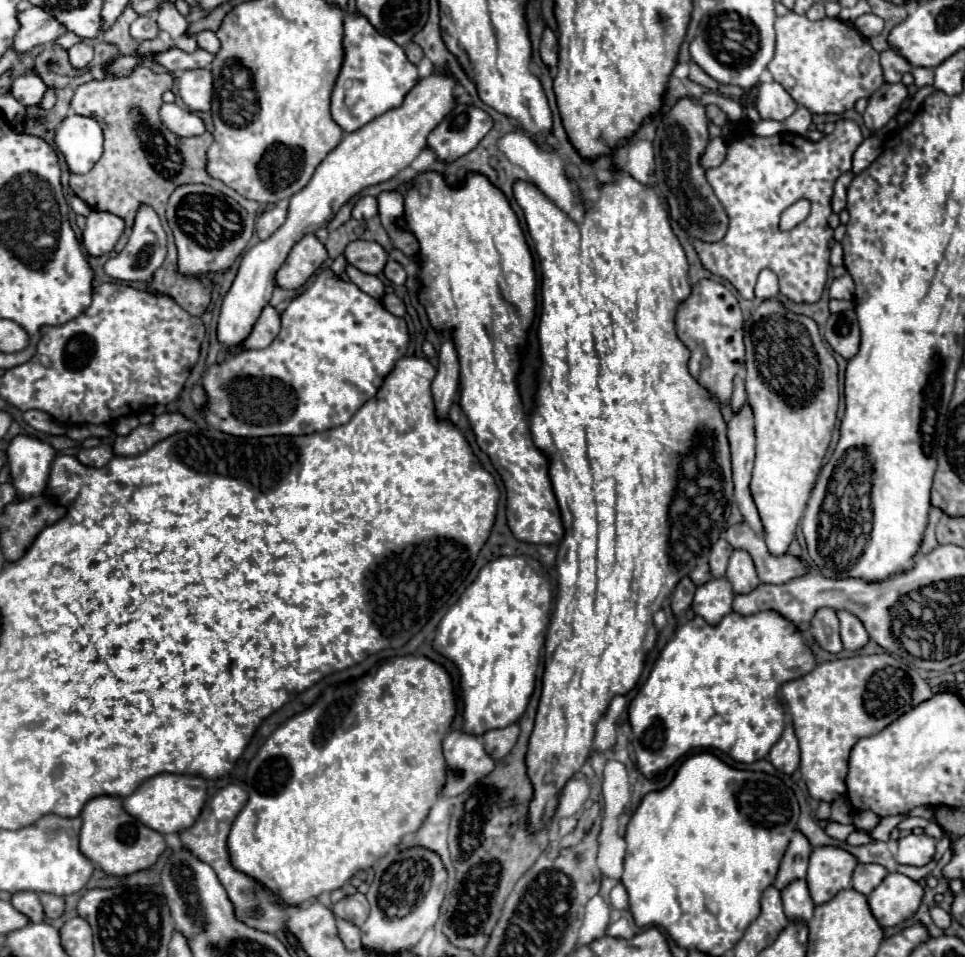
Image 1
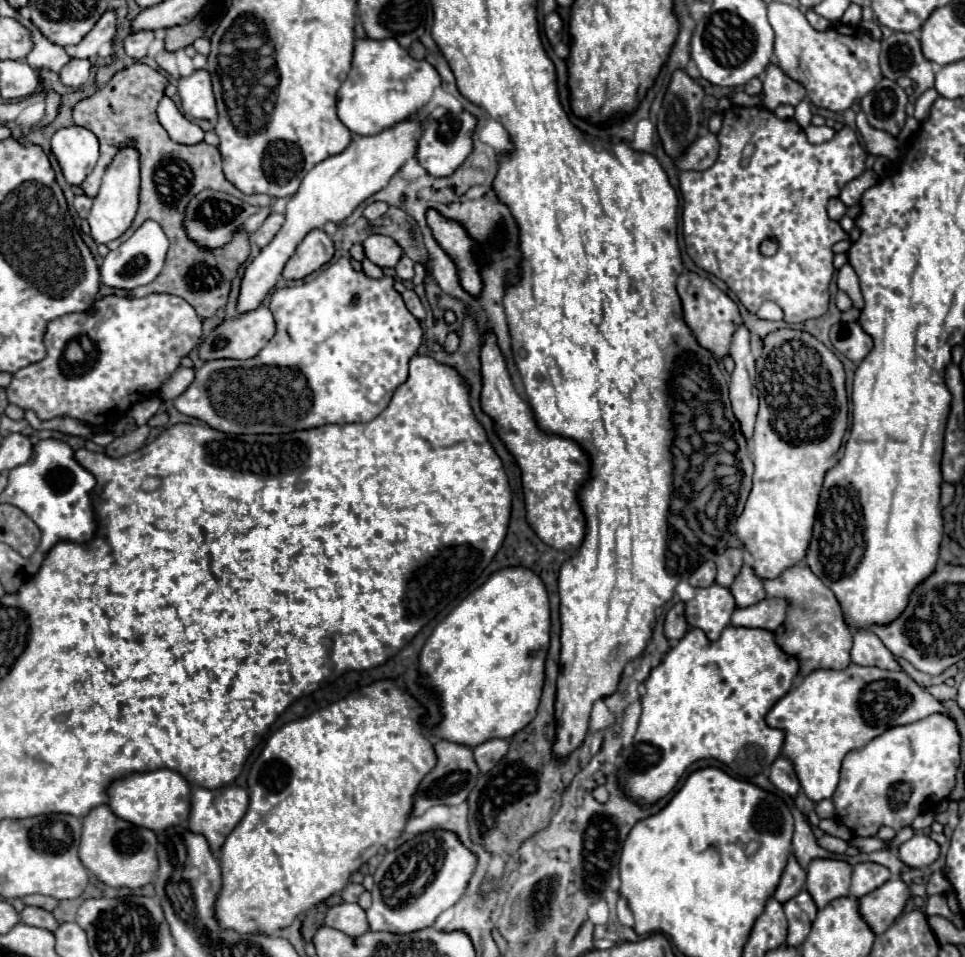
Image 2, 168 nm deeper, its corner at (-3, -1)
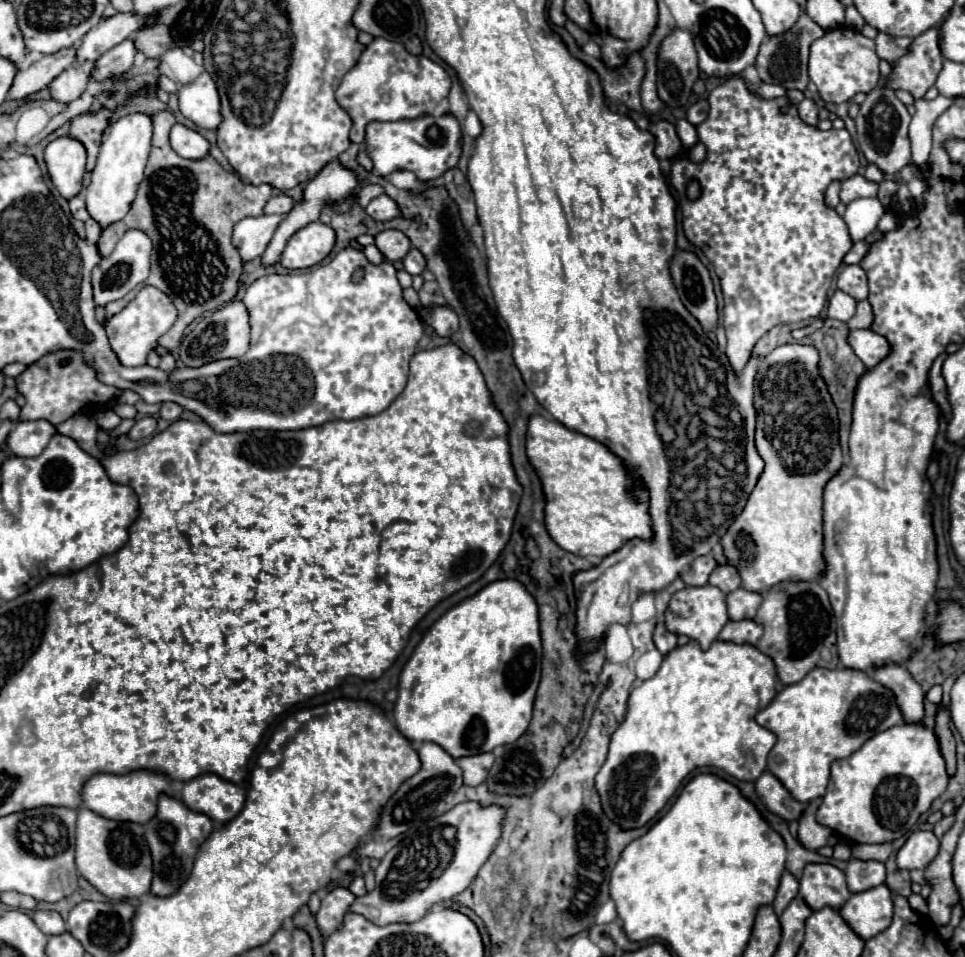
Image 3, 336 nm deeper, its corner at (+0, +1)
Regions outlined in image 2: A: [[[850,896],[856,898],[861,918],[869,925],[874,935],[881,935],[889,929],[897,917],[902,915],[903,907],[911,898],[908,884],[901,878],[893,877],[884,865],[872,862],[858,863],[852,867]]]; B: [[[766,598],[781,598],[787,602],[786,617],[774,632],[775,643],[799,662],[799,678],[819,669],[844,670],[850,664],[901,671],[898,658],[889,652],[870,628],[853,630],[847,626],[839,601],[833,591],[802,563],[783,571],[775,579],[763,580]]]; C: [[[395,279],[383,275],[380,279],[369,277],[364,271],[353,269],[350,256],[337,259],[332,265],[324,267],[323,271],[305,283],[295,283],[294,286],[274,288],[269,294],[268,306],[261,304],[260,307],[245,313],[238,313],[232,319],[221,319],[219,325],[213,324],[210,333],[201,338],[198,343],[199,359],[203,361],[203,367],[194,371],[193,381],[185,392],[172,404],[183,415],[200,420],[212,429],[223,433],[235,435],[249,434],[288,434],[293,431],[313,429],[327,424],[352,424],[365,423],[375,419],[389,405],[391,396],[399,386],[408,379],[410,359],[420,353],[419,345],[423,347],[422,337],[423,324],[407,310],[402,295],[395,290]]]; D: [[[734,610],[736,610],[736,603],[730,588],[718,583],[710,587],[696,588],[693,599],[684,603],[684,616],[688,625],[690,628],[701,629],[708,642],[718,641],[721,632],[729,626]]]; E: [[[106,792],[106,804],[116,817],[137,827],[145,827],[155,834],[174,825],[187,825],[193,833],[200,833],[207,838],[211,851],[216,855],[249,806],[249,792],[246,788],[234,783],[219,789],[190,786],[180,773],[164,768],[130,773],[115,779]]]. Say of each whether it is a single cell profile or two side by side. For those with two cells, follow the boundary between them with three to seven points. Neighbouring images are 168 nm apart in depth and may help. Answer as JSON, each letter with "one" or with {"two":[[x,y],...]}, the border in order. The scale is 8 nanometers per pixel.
{"A":{"two":[[892,877],[874,889],[857,900]]},"B":{"two":[[853,630],[851,632],[852,646],[849,651],[852,663]]},"C":{"two":[[268,306],[274,321],[275,330],[259,352],[245,359],[216,358],[204,362]]},"D":"one","E":{"two":[[191,786],[190,805],[187,824]]}}

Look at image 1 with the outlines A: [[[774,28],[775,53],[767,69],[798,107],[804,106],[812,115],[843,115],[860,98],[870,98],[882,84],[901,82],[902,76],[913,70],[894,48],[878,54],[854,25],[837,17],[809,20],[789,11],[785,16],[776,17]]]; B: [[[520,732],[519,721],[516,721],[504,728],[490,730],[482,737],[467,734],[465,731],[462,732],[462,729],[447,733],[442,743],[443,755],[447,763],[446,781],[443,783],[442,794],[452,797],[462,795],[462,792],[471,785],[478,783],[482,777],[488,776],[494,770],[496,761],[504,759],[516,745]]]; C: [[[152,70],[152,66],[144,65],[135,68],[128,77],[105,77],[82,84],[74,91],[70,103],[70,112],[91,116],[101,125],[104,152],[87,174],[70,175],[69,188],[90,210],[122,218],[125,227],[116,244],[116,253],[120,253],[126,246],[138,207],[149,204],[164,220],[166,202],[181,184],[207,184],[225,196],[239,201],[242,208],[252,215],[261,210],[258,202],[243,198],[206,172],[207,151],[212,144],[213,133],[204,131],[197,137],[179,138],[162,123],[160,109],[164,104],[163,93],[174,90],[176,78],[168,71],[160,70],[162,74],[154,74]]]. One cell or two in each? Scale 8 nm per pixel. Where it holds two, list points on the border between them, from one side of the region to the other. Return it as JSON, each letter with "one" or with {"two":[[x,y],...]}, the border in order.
{"A":{"two":[[879,54],[882,76],[885,82]]},"B":{"two":[[481,737],[482,745],[486,752],[495,761]]},"C":"one"}

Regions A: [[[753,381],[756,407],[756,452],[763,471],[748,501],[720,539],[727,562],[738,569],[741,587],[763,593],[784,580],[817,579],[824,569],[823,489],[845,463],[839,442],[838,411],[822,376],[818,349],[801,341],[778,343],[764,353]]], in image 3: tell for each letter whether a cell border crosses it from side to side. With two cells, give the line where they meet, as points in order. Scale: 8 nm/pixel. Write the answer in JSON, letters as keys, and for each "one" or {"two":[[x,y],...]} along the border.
{"A":"one"}

